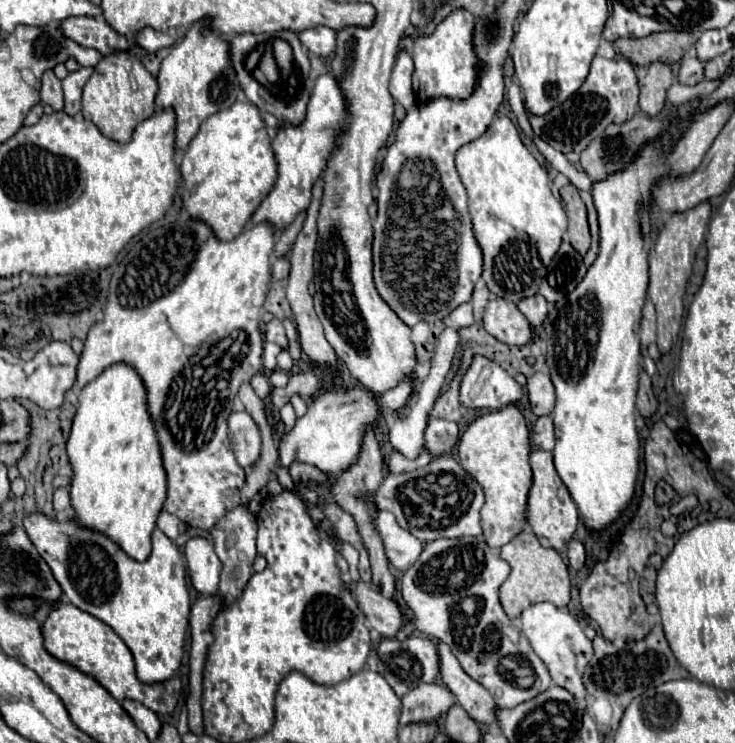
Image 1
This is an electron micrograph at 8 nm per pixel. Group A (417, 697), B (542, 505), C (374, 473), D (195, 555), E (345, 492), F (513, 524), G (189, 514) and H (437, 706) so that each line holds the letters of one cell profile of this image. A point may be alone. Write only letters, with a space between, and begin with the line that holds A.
A H
B
C E
D
F
G

